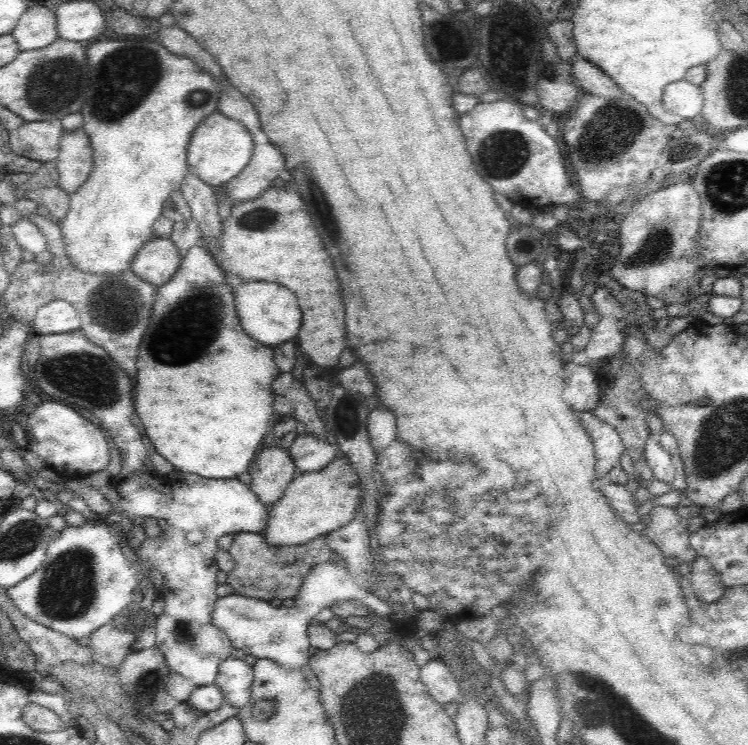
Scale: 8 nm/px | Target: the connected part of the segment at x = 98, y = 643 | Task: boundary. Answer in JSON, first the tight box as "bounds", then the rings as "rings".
{"bounds":[90,622,136,669],"rings":[[[113,622],[103,624],[90,634],[92,661],[115,669],[133,651],[136,636],[126,628],[118,628]]]}

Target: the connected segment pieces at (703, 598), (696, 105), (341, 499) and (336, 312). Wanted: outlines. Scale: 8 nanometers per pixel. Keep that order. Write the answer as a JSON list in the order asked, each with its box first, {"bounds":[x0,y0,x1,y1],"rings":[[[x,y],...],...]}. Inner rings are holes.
[{"bounds":[688,556,727,603],"rings":[[[697,556],[691,563],[688,576],[699,603],[712,603],[724,596],[727,586],[719,578],[718,571],[704,556]]]},{"bounds":[662,78,703,120],"rings":[[[685,78],[666,84],[662,94],[662,105],[667,112],[674,113],[681,120],[692,120],[700,115],[703,102],[700,85],[696,86]]]},{"bounds":[261,458,363,546],"rings":[[[334,458],[330,464],[317,471],[302,473],[286,487],[284,496],[268,504],[268,520],[261,532],[270,546],[298,546],[318,536],[325,536],[342,528],[354,518],[363,492],[354,467],[346,458]]]},{"bounds":[216,185,347,366],"rings":[[[273,185],[262,192],[262,196],[246,202],[238,202],[231,208],[228,220],[224,221],[223,234],[217,243],[216,260],[224,266],[224,272],[231,280],[266,280],[278,282],[290,288],[302,311],[302,324],[297,332],[297,346],[308,358],[309,364],[316,366],[336,366],[340,354],[347,348],[346,324],[344,324],[344,304],[340,298],[340,286],[334,274],[330,256],[320,244],[320,238],[312,226],[308,207],[301,199],[294,185],[283,189]]]}]

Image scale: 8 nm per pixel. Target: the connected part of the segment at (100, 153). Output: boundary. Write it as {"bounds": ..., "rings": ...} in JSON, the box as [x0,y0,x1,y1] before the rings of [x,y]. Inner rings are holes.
{"bounds":[59,38,219,275],"rings":[[[132,38],[132,40],[104,40],[104,42],[96,42],[96,44],[87,46],[85,53],[89,72],[89,85],[87,86],[85,102],[80,109],[80,113],[83,116],[83,125],[81,127],[89,136],[91,149],[93,150],[93,169],[80,188],[77,188],[73,193],[68,193],[67,213],[59,226],[65,239],[66,256],[70,258],[76,269],[96,275],[110,275],[129,269],[130,262],[134,260],[138,250],[146,242],[150,242],[154,238],[153,227],[155,220],[158,220],[158,217],[162,215],[162,206],[164,206],[168,196],[172,192],[176,192],[176,189],[179,188],[182,180],[184,180],[184,176],[188,173],[187,148],[190,136],[193,135],[194,128],[202,122],[202,119],[217,110],[219,86],[216,79],[209,72],[202,70],[194,60],[183,56],[174,56],[172,52],[166,50],[165,46],[158,44],[158,42],[152,42],[152,40],[138,40],[138,38]],[[132,50],[154,50],[154,60],[150,60],[146,56],[138,60],[138,56],[134,56]]]}

